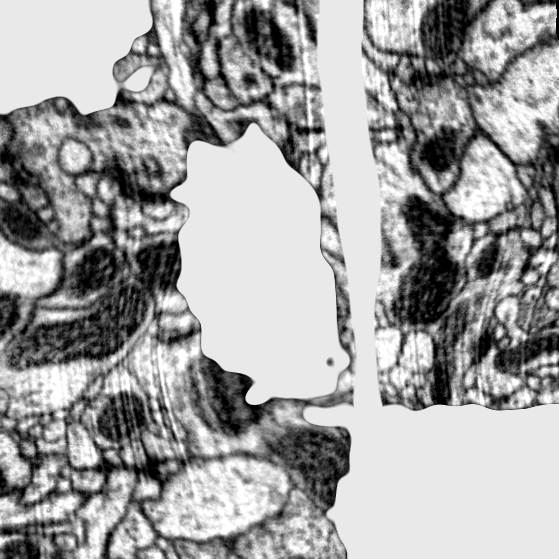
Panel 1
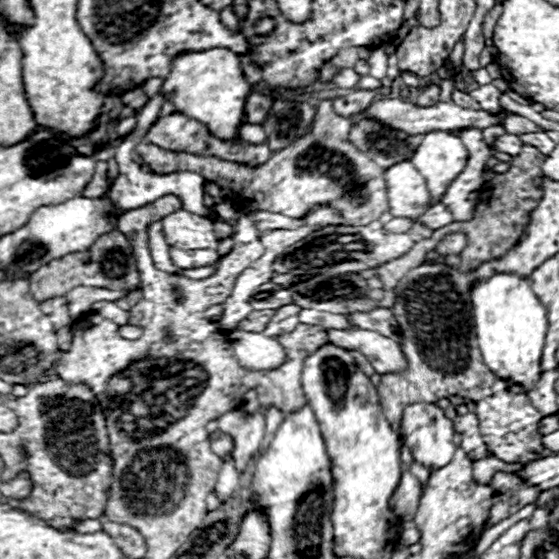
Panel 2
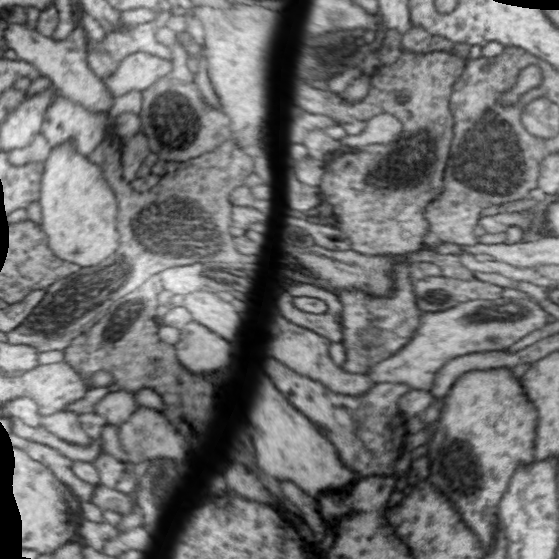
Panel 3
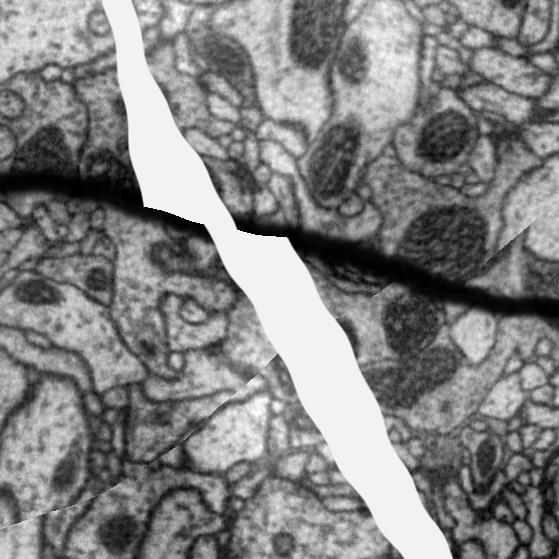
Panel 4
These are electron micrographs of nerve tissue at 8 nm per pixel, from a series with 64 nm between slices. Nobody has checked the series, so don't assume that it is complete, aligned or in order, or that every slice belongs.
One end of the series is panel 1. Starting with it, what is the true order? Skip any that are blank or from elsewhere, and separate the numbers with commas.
1, 3, 4, 2

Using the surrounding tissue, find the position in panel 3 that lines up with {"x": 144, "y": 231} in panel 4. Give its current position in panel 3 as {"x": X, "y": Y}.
{"x": 374, "y": 251}

